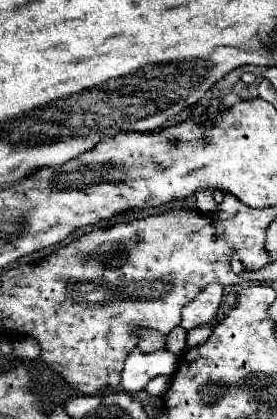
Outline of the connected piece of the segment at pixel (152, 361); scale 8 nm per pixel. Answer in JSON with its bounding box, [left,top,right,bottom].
[120,349,178,393]

